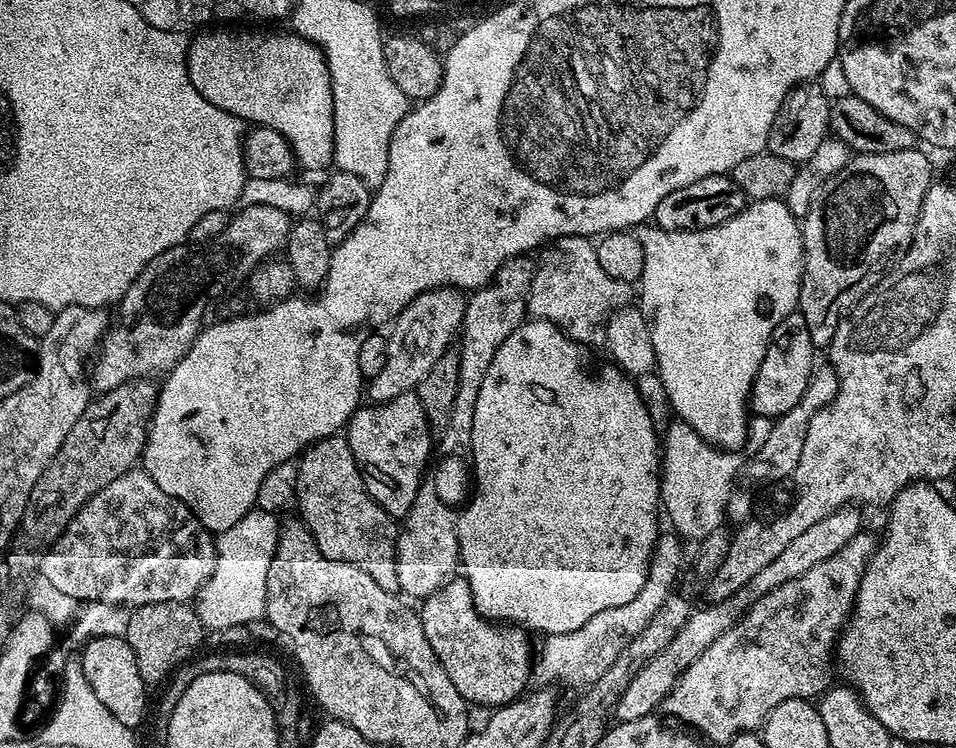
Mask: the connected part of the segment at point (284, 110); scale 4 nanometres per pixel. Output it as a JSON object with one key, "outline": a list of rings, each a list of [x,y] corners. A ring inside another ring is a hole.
{"outline":[[[204,32],[197,40],[193,39],[188,45],[188,73],[190,74],[190,82],[194,86],[194,90],[198,90],[198,94],[202,94],[202,98],[206,102],[218,106],[218,110],[226,110],[230,114],[234,114],[240,120],[247,122],[249,125],[278,130],[278,134],[282,134],[282,138],[288,140],[288,144],[292,148],[292,154],[295,156],[297,165],[299,165],[301,169],[303,167],[324,168],[327,164],[331,165],[333,163],[332,79],[330,78],[330,70],[328,69],[328,59],[324,57],[323,48],[319,48],[319,46],[312,43],[312,41],[295,34],[287,35],[288,36],[279,36],[276,32],[268,32],[265,36],[260,32]]]}

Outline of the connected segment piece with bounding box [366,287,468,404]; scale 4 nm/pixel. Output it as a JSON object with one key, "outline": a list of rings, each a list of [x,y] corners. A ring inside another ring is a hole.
{"outline":[[[449,287],[431,288],[411,300],[399,316],[391,321],[392,332],[387,333],[386,363],[380,373],[367,381],[367,399],[374,404],[385,404],[390,402],[390,398],[398,398],[398,394],[406,394],[417,388],[422,378],[430,374],[430,366],[434,366],[434,362],[438,362],[438,358],[442,358],[442,354],[453,347],[464,323],[467,305],[465,293],[461,289]]]}

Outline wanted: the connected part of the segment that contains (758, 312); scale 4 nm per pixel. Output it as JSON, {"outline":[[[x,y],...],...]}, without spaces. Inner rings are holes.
{"outline":[[[783,199],[754,200],[737,216],[713,228],[703,228],[697,232],[667,232],[655,226],[640,226],[635,229],[635,234],[638,242],[642,242],[646,254],[646,266],[638,285],[638,307],[648,323],[656,355],[655,371],[665,387],[671,411],[677,421],[687,423],[709,444],[724,450],[739,449],[739,444],[748,436],[750,393],[758,374],[758,366],[762,366],[762,358],[766,354],[768,343],[772,341],[774,330],[791,312],[797,311],[800,303],[800,279],[804,276],[804,233],[801,221],[789,210]]]}

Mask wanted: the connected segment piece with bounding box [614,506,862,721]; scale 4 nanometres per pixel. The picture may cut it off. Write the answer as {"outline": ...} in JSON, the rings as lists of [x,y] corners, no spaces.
{"outline":[[[856,506],[839,508],[834,514],[822,518],[822,522],[814,522],[814,526],[810,526],[806,534],[794,538],[794,542],[790,542],[790,546],[786,546],[786,550],[782,550],[782,554],[778,554],[778,558],[774,558],[770,566],[758,570],[758,574],[754,574],[754,578],[750,578],[750,582],[746,582],[742,590],[734,593],[732,599],[723,600],[721,604],[709,603],[708,608],[702,609],[701,612],[700,609],[693,611],[688,621],[678,630],[674,642],[670,642],[670,646],[666,646],[666,650],[662,650],[658,658],[650,658],[650,662],[646,662],[646,666],[642,666],[642,670],[634,674],[630,686],[626,686],[626,694],[622,694],[619,704],[616,705],[615,719],[637,720],[643,716],[653,715],[657,711],[655,708],[659,709],[663,705],[664,699],[676,685],[676,678],[688,669],[690,662],[699,658],[702,650],[706,650],[706,646],[710,646],[710,642],[714,642],[727,628],[734,627],[741,615],[747,612],[754,602],[758,602],[758,598],[782,586],[782,582],[806,574],[810,566],[818,566],[818,562],[826,562],[826,558],[838,554],[838,550],[842,550],[842,546],[846,546],[850,538],[858,535],[862,531],[860,512],[861,509]]]}

